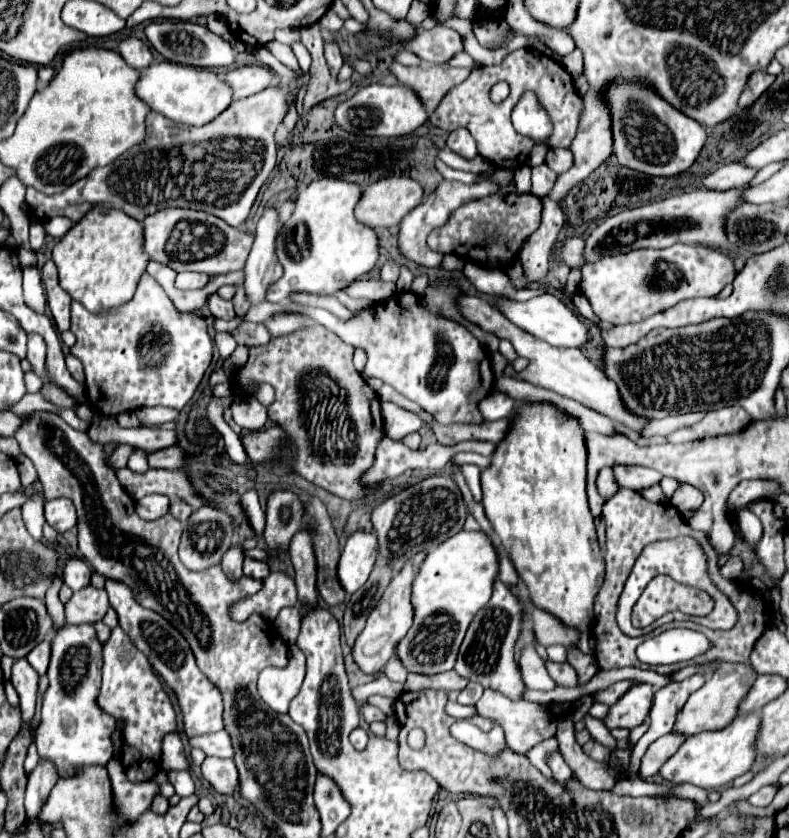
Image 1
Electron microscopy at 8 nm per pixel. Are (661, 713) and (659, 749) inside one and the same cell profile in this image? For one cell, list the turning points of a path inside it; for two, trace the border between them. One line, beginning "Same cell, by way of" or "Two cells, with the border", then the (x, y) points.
Two cells, with the border (638, 774), (641, 759), (644, 757), (648, 746), (654, 740), (672, 731)

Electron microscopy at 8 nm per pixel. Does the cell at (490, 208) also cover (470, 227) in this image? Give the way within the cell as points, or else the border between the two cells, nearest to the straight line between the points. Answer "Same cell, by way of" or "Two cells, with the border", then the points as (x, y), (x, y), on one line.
Same cell, by way of (480, 219)

